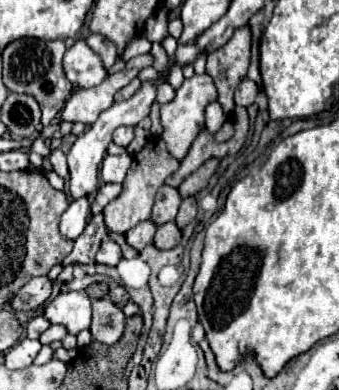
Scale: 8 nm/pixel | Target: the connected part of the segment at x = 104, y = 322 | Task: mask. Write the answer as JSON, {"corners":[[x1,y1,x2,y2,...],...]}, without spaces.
{"corners":[[93,298,93,322,91,334,101,344,115,344,125,328,125,314,123,310,111,302,109,298]]}

